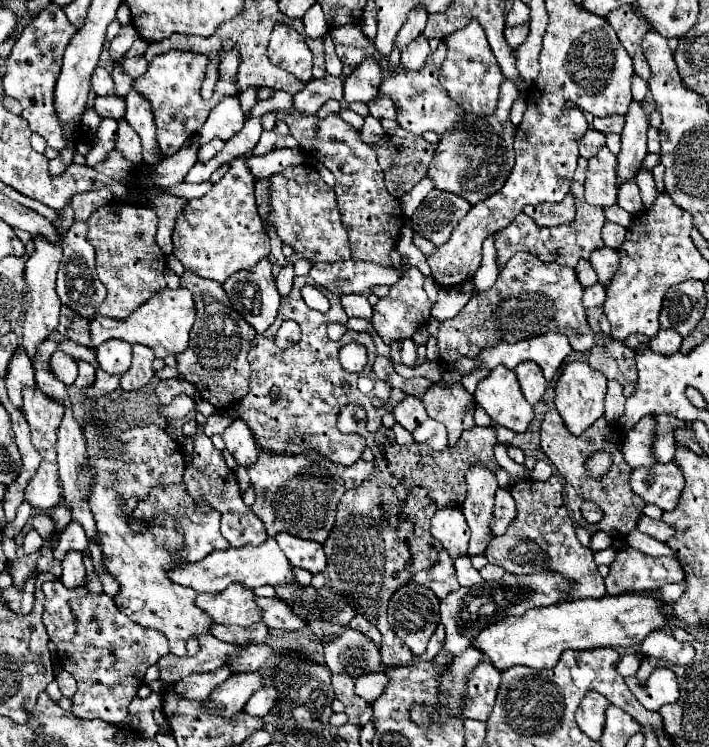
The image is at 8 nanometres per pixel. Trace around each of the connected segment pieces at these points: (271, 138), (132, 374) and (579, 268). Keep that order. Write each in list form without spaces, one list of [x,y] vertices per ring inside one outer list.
[[[263,131],[261,134],[261,140],[253,149],[253,151],[246,156],[240,156],[239,158],[248,162],[252,156],[264,156],[268,154],[274,148],[277,141],[276,133],[272,131]]]
[[[132,345],[132,353],[134,353],[132,367],[120,379],[120,387],[126,391],[140,389],[154,377],[152,363],[156,357],[154,357],[152,349],[148,349],[146,345]]]
[[[580,259],[578,265],[576,265],[576,275],[578,275],[578,281],[582,283],[582,287],[590,287],[594,283],[598,283],[598,275],[596,275],[596,269],[592,267],[592,263],[588,259]]]

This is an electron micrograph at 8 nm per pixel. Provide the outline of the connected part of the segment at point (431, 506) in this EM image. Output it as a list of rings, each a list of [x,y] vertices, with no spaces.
[[[380,425],[380,429],[374,433],[366,431],[364,439],[366,439],[366,445],[374,453],[376,469],[372,471],[372,477],[368,477],[362,485],[354,489],[348,489],[344,497],[340,499],[340,505],[336,509],[336,525],[332,527],[332,533],[328,535],[324,543],[326,557],[328,557],[326,575],[328,575],[330,585],[338,589],[340,595],[344,597],[348,595],[348,603],[350,603],[350,593],[342,593],[342,591],[358,593],[354,601],[354,609],[358,615],[366,617],[368,621],[372,621],[372,625],[380,629],[382,633],[380,653],[382,653],[384,665],[406,665],[412,659],[412,651],[408,649],[408,645],[404,645],[404,641],[400,641],[400,637],[396,637],[396,633],[392,633],[392,625],[388,623],[384,609],[388,609],[390,597],[402,585],[406,585],[418,571],[432,567],[436,563],[436,557],[442,545],[430,535],[428,521],[440,505],[458,505],[458,507],[462,505],[466,497],[466,479],[464,479],[466,469],[474,465],[482,465],[490,469],[492,473],[500,469],[498,461],[494,459],[494,445],[498,445],[498,439],[496,439],[496,429],[492,425],[464,431],[458,443],[448,445],[444,451],[434,451],[434,449],[428,449],[428,445],[418,445],[418,443],[408,445],[408,447],[398,445],[392,429],[384,425]]]

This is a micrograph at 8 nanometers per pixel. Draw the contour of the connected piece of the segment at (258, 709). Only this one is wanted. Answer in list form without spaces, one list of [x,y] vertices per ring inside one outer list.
[[[266,685],[264,689],[256,691],[256,693],[250,697],[250,701],[246,703],[244,711],[246,711],[248,715],[266,717],[266,715],[270,713],[270,709],[274,707],[274,703],[276,703],[278,695],[280,695],[280,693],[278,693],[278,689],[276,689],[276,687],[272,687],[272,685]]]

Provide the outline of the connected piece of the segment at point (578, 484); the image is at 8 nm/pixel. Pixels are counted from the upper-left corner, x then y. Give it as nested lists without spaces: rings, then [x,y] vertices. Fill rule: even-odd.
[[[556,409],[548,411],[544,421],[542,421],[542,429],[540,429],[540,445],[544,449],[544,453],[548,455],[548,459],[556,465],[556,469],[560,471],[560,475],[566,481],[566,495],[568,495],[568,509],[570,515],[574,517],[574,523],[588,529],[590,533],[594,531],[606,531],[612,539],[624,539],[628,533],[632,533],[638,525],[638,519],[642,515],[642,509],[646,507],[644,499],[638,497],[632,487],[630,487],[630,473],[632,467],[624,461],[624,431],[622,425],[618,421],[610,423],[604,417],[600,417],[594,425],[590,425],[580,437],[572,435],[560,413]],[[596,451],[606,451],[612,455],[612,467],[608,469],[608,473],[600,479],[594,479],[586,467],[588,457],[592,457]],[[584,501],[592,501],[594,505],[598,505],[602,509],[602,521],[600,523],[588,523],[582,515],[582,503]]]

